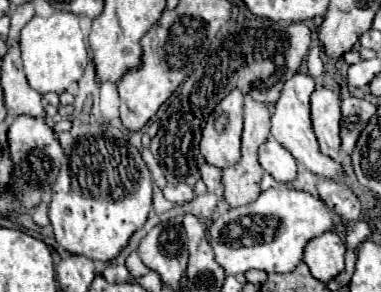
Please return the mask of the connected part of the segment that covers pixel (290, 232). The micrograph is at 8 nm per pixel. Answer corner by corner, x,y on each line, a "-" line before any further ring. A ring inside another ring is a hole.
280,184
278,188
268,188
260,192
260,196
240,208
232,208
224,212
218,220
210,224
210,244
214,248
214,256
226,274
244,274
248,270
264,270
264,272
292,272
304,260
306,244
324,234
336,230
336,212
318,196
310,192
296,190
292,186

